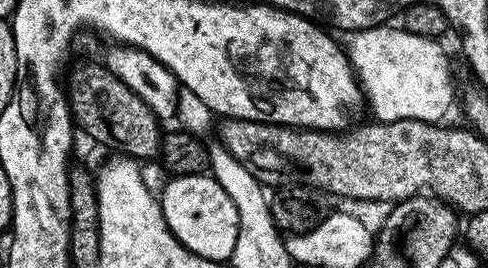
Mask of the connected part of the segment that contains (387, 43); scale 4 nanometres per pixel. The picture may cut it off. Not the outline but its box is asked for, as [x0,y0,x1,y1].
[345,25,457,123]

